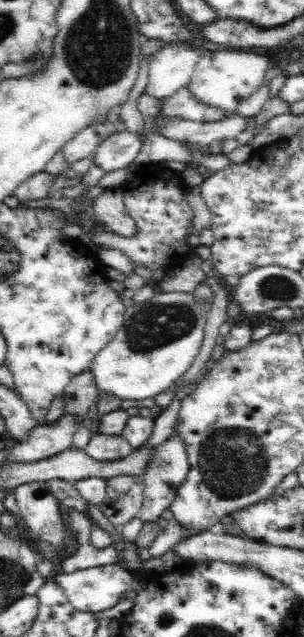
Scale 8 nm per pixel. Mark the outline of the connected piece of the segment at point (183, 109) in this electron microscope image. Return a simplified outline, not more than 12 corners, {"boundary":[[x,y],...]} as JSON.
{"boundary":[[190,82],[158,98],[155,130],[172,119],[207,123],[227,115],[200,102]]}

